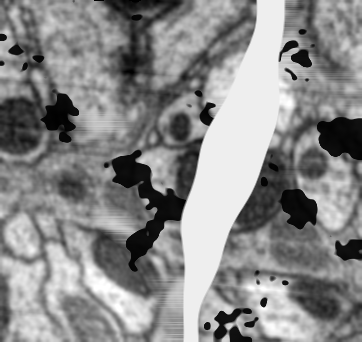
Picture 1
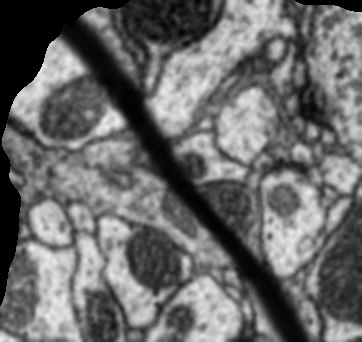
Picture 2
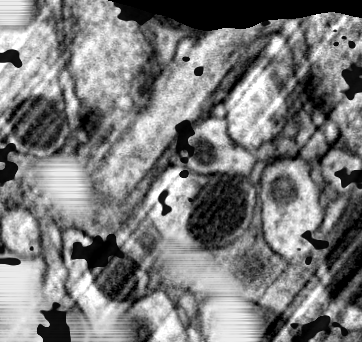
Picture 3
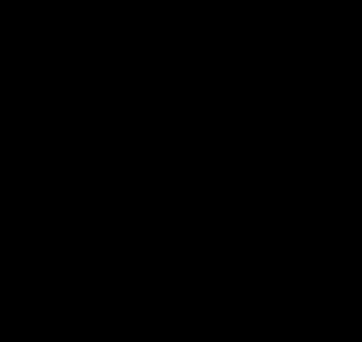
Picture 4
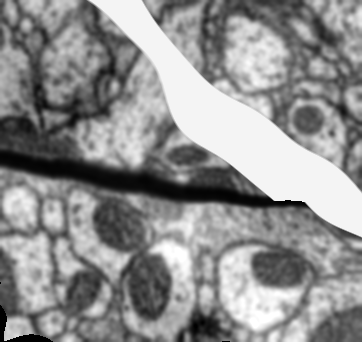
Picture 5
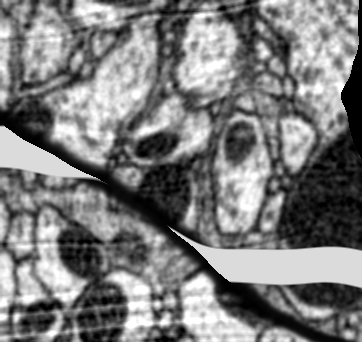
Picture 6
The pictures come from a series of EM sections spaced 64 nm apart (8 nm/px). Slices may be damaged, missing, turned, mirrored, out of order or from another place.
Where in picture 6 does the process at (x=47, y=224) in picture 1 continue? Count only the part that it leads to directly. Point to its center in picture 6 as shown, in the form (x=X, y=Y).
(x=20, y=239)

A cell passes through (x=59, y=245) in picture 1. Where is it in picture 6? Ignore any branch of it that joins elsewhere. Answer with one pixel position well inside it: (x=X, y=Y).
(x=35, y=318)

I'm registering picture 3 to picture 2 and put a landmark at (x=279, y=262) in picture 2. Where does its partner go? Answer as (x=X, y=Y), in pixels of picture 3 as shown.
(x=285, y=251)

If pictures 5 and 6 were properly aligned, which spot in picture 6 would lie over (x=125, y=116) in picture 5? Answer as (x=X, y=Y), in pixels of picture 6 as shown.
(x=97, y=99)

